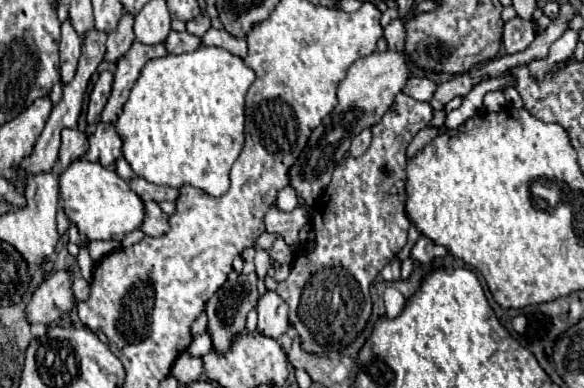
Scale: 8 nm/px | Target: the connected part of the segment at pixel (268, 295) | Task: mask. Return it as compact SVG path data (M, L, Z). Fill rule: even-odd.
M266 291L258 299L258 331L262 335L278 339L288 329L288 305L276 291Z

